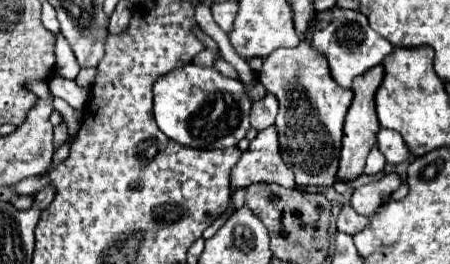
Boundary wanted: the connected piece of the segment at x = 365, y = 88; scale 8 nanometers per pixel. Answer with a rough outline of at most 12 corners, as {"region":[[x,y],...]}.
{"region":[[383,67],[353,81],[337,181],[353,181],[381,129],[375,91]]}

